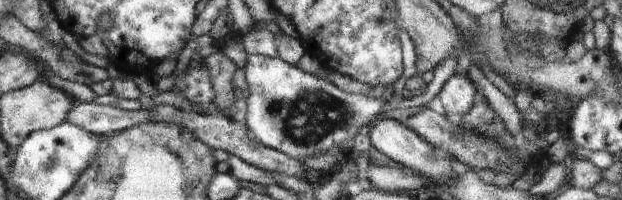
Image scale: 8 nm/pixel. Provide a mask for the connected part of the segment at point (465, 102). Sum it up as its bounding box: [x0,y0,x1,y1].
[438,76,477,114]

